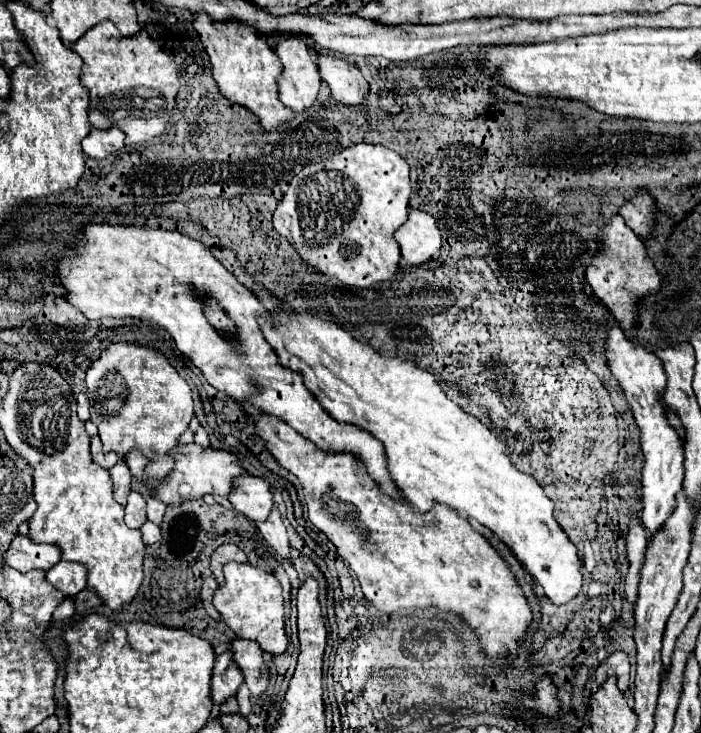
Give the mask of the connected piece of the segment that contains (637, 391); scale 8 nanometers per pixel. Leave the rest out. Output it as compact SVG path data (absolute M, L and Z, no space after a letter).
M606 313L606 361L612 377L618 381L618 387L624 391L634 421L640 429L640 443L644 451L644 469L642 469L642 491L644 491L644 509L642 523L650 535L658 533L664 521L676 509L676 493L682 489L684 479L684 451L682 441L676 431L670 427L664 417L664 409L658 403L658 393L666 389L666 373L662 361L640 345L634 345L618 329L618 323Z

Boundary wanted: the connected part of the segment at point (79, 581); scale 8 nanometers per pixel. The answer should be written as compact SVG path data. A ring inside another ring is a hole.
M60 561L52 569L48 569L46 577L52 585L56 585L62 593L68 593L68 595L76 595L86 587L84 565L80 563Z

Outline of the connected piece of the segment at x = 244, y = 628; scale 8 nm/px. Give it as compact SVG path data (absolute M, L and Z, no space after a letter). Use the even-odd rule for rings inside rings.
M242 563L224 565L226 585L222 585L214 595L214 607L220 611L224 623L242 639L252 639L260 645L264 653L282 655L288 645L284 633L284 607L282 607L282 587L274 575Z

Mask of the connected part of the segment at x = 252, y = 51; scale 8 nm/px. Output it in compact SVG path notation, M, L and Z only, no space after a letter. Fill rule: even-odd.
M204 11L192 13L192 27L196 29L206 53L210 55L214 79L224 97L244 105L254 115L258 115L266 131L294 117L294 113L278 97L276 81L282 73L280 59L256 27L244 25L244 21L212 21L212 17L208 17Z

